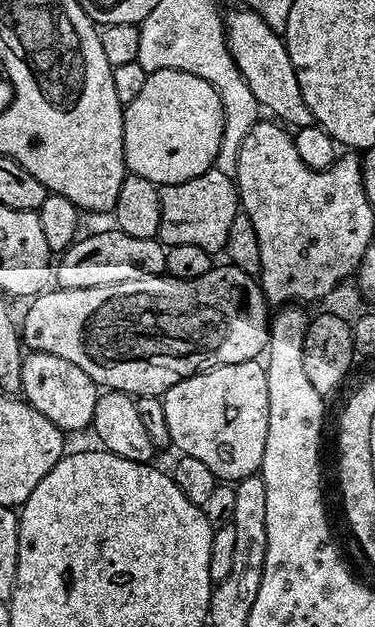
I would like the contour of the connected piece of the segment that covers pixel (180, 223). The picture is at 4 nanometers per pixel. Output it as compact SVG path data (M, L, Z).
M212 167L197 179L185 179L185 183L164 185L159 190L161 195L161 227L158 240L164 246L190 243L193 247L201 247L206 253L218 254L226 250L229 239L229 227L233 219L241 212L239 190L229 175L221 175Z

